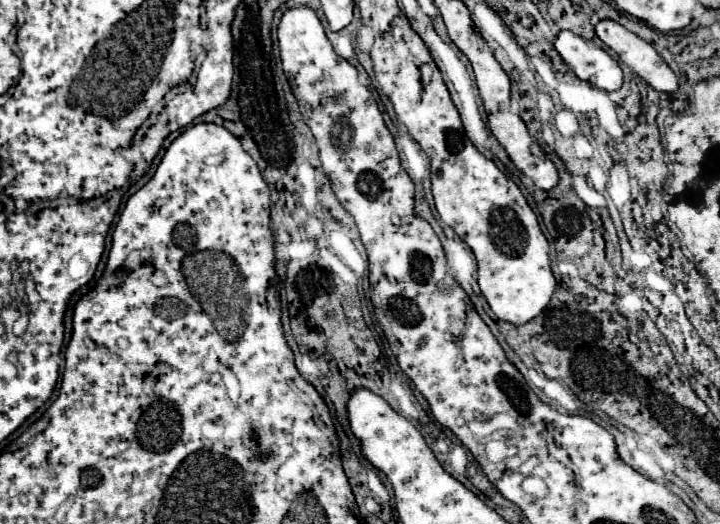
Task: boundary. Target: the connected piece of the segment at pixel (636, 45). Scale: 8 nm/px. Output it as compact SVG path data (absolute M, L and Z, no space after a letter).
M609 19L599 21L595 25L595 33L609 49L613 49L613 53L619 55L625 65L629 65L653 89L665 93L677 91L675 73L647 41Z

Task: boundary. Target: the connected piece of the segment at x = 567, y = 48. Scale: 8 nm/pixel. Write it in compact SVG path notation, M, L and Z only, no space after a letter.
M561 31L557 35L555 49L581 81L587 81L603 91L619 89L623 85L619 63L595 43L585 41L571 31Z

